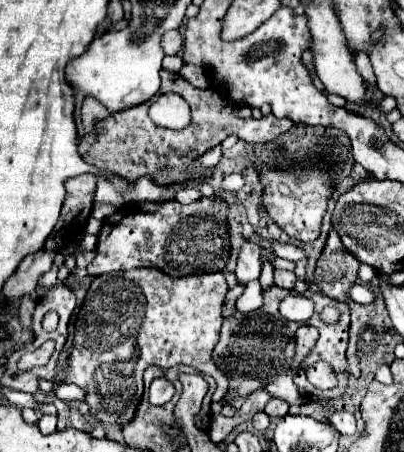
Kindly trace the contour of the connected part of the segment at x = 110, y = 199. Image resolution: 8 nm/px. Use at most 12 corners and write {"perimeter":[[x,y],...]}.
{"perimeter":[[99,179],[95,205],[121,207],[123,197],[109,181]]}

